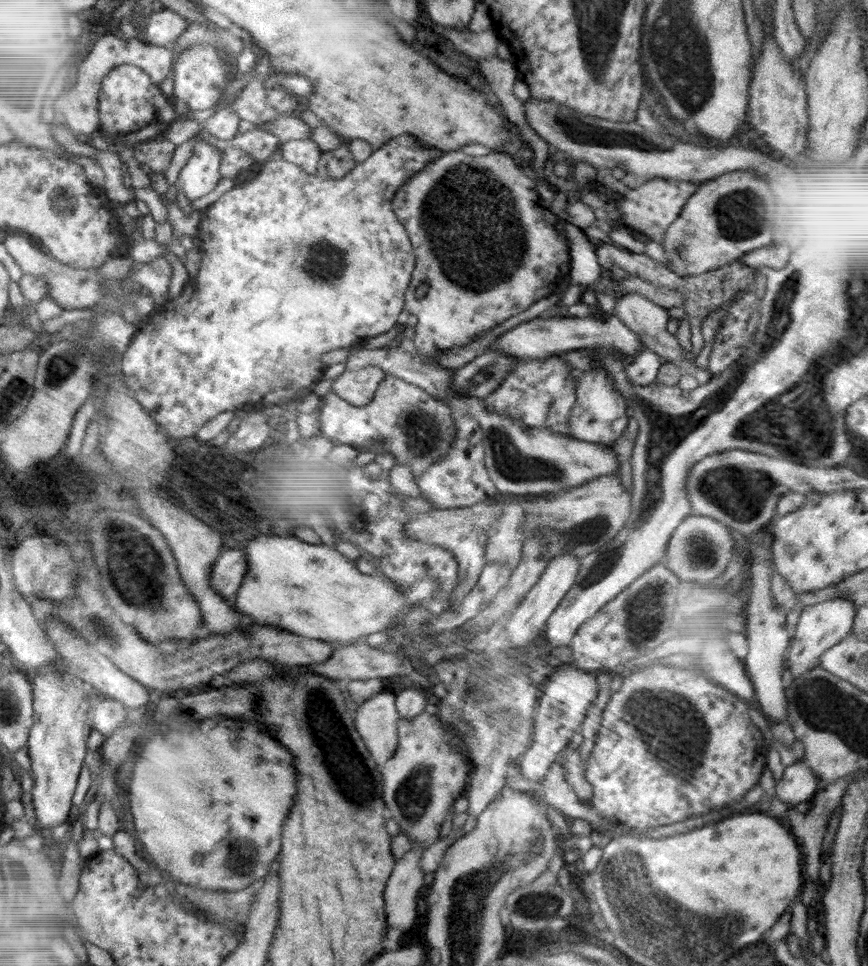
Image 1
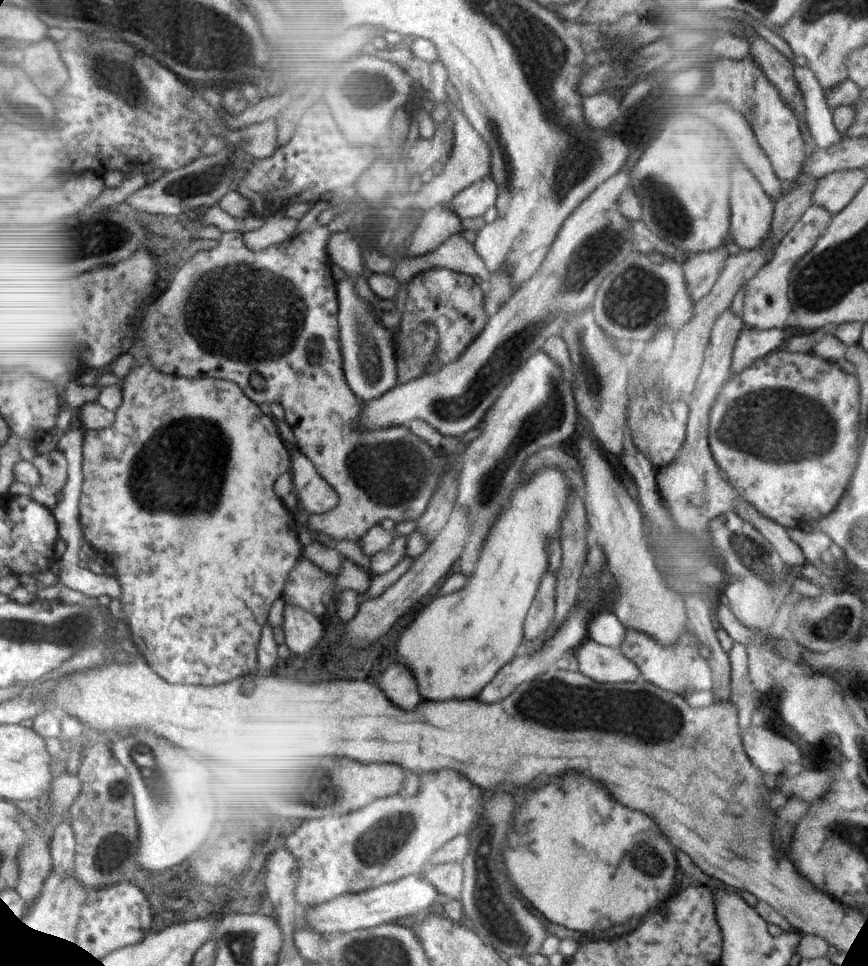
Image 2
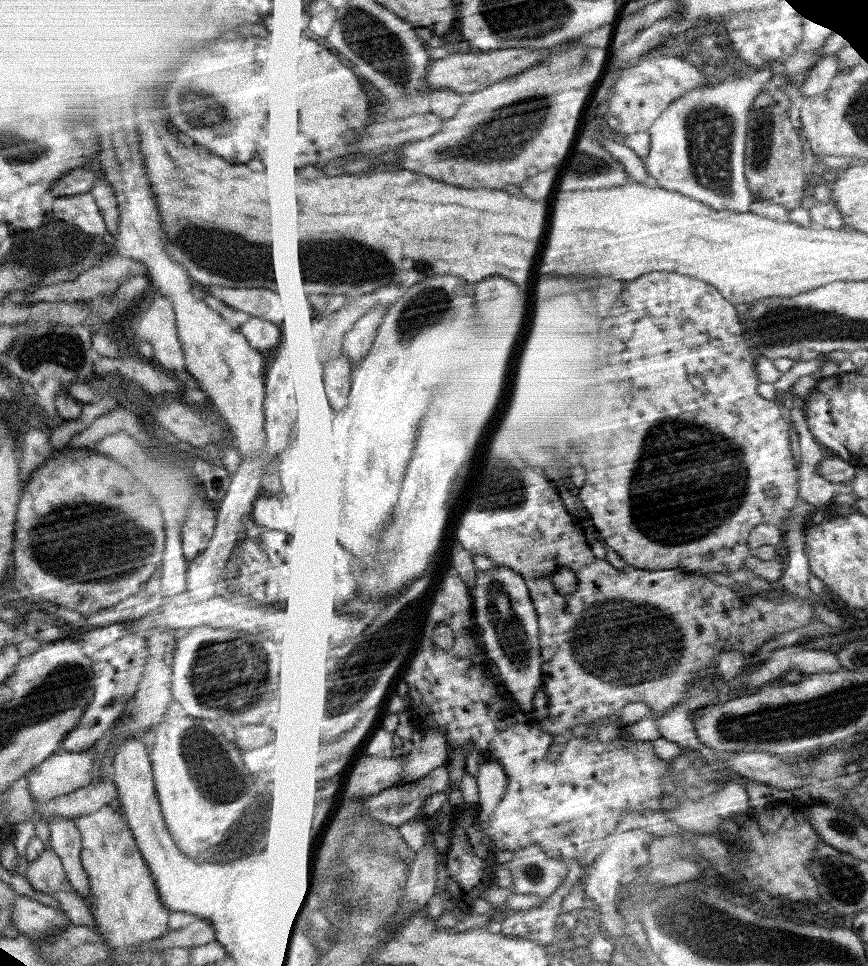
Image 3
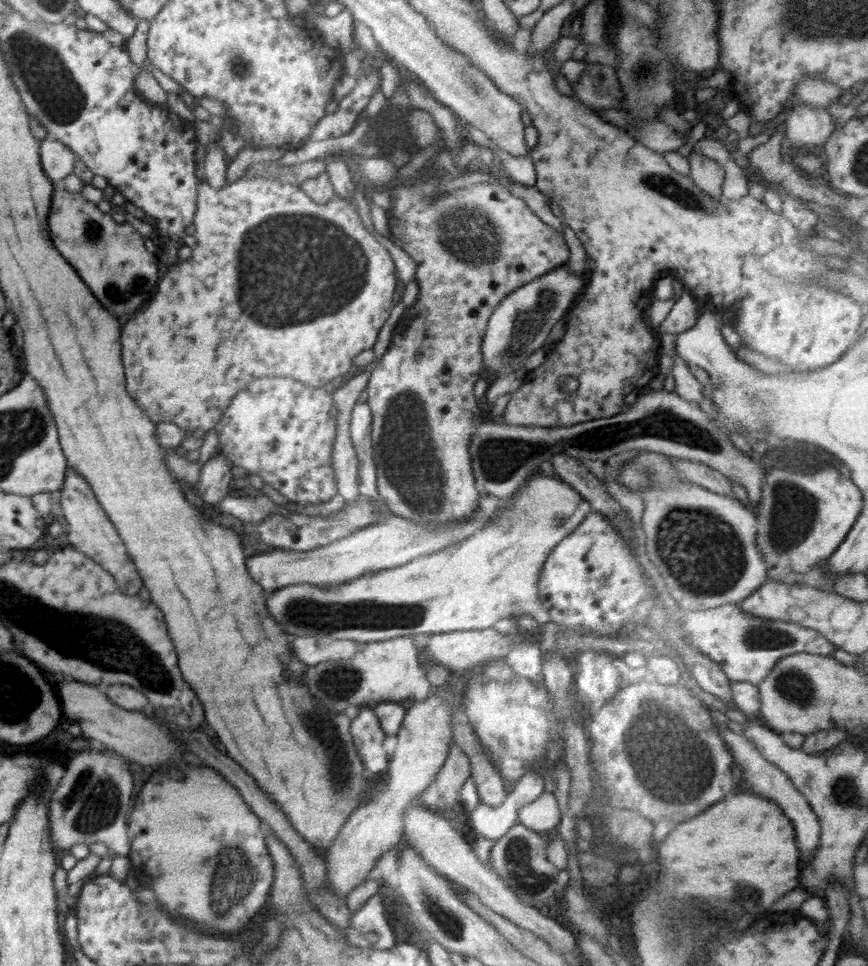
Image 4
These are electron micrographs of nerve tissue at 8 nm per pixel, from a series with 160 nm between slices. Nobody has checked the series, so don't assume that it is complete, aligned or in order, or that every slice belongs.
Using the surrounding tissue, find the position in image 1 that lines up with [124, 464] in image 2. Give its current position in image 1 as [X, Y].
[281, 213]

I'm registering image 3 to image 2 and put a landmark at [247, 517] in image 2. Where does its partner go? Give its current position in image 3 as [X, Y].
[618, 440]

